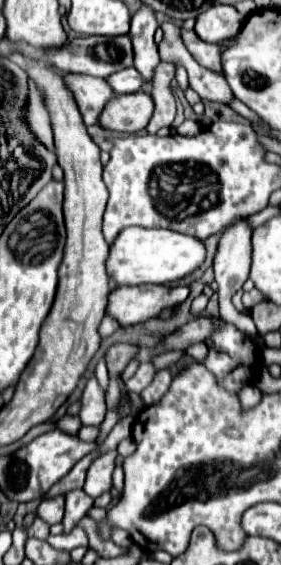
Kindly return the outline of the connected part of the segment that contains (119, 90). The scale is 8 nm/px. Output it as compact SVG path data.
M127 67L127 69L121 69L113 75L109 75L107 81L109 81L109 85L113 85L113 93L117 93L117 95L141 91L145 85L143 77L139 77L137 69L133 69L133 67Z

